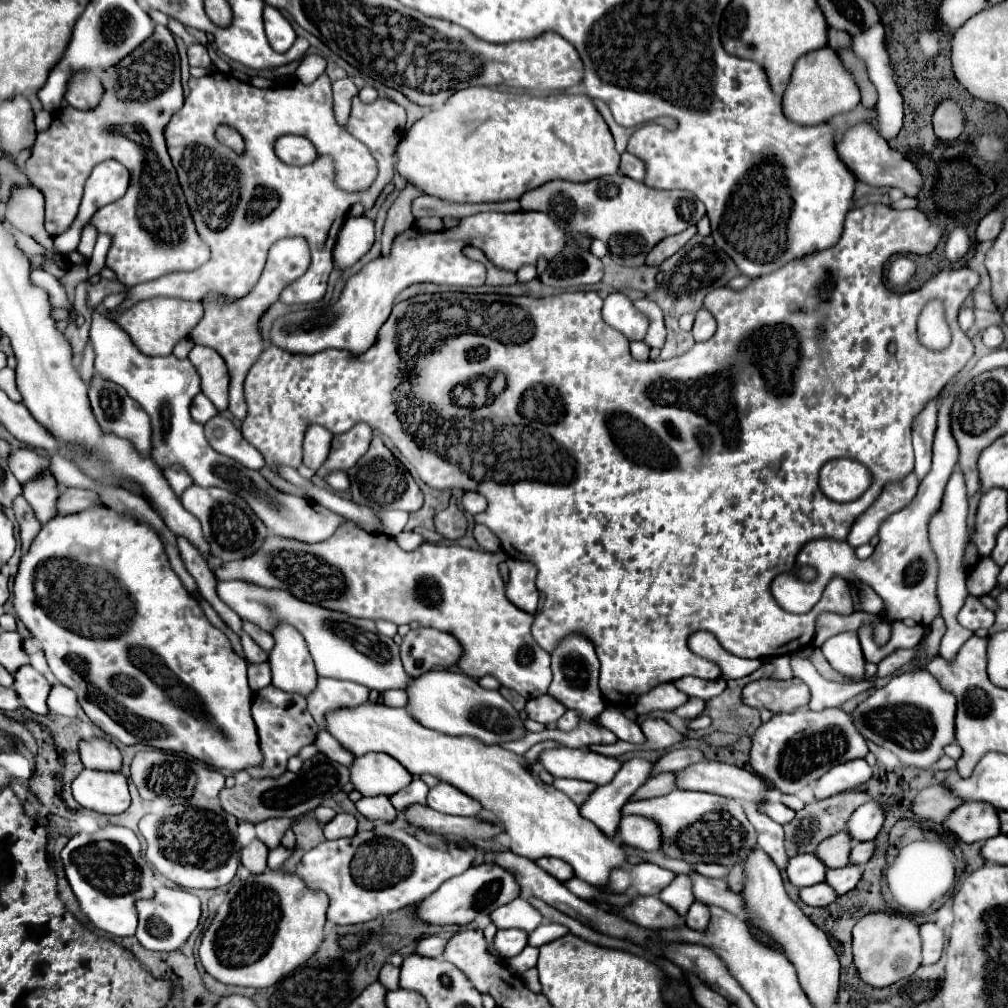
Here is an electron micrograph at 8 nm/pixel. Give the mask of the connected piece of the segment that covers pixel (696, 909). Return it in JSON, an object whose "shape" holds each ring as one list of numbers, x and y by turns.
{"shape":[[695,901,691,905,685,921,687,921,689,929,707,929,707,925,709,925,709,909,707,909,707,905]]}

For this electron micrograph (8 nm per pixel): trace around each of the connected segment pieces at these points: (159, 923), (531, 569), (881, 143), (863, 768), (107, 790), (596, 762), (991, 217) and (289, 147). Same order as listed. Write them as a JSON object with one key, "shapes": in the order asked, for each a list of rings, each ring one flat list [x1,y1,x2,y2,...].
{"shapes":[[[157,887,153,899,137,901,137,911,139,911,139,927,137,927,137,935,135,935,137,941,145,949,151,949,151,951,175,951,197,929,199,917,201,917,201,903,189,891]],[[507,559,507,565,509,565,507,599,525,613,535,615,537,599,539,599,539,591,535,587,535,575,537,575,535,565,517,559]],[[861,121,853,127,849,127,843,135,841,141,837,141,835,151,839,155,839,159,847,165,847,169,851,171,851,175,861,181,867,183,871,187,897,187,901,189,907,197,915,197,919,193,921,187,921,175,915,169,913,163,909,163,901,153,889,149,887,141,873,129,871,121]],[[865,759,847,761,843,765,835,765,835,769,831,769,829,773,825,773,819,779,819,783,813,791,813,797,825,799,825,797,831,797,841,791,851,791,851,789,867,783,869,779,871,779,871,767,867,765]],[[83,769,83,773,73,781,73,797,81,807,103,815,119,815,131,805,123,773]],[[587,747,581,749,545,749,539,755,539,763,553,775,565,779,581,779,595,785,609,783,613,775,621,769,621,763,615,757,595,753]],[[989,213,987,217,983,217,975,229,975,241,983,243,983,241,993,241,1001,231,1001,217,999,213]],[[281,135,275,141,275,155,279,155,281,161,289,165,307,165,317,157,317,151,305,137]]]}

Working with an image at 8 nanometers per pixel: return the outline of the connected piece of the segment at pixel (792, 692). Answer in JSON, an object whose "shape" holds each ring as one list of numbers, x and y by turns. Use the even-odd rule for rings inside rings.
{"shape":[[797,677,791,681,761,679,745,685,743,703,749,707,765,707,773,713,789,713,799,707,807,707,809,689]]}

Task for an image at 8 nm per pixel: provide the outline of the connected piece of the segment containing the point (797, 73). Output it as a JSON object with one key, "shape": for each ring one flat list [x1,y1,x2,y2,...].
{"shape":[[825,45,811,53,805,53,795,63,791,81,783,93,783,115,797,125,821,125,831,121,835,115,847,113,859,105,859,89,851,73,843,67,837,53]]}

